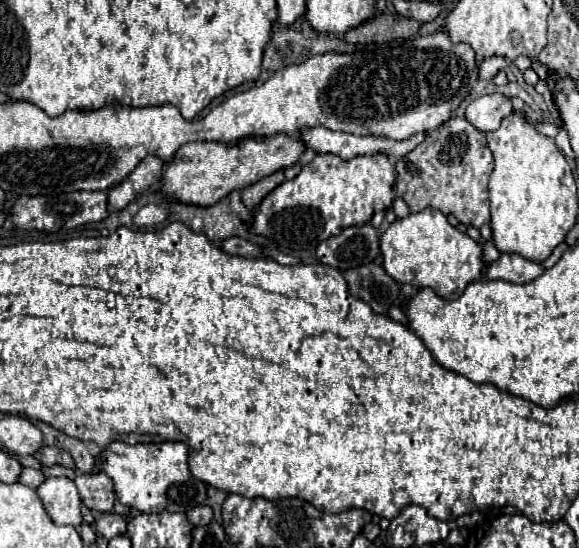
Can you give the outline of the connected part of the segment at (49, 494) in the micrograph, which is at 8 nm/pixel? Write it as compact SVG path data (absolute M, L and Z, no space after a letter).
M65 476L45 478L37 494L55 524L69 524L75 528L81 524L81 498L73 480Z

